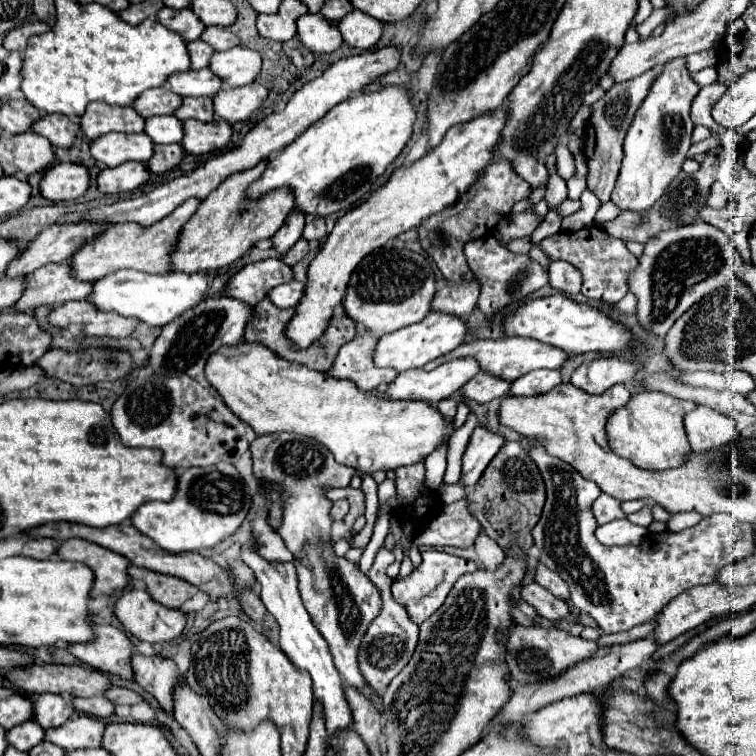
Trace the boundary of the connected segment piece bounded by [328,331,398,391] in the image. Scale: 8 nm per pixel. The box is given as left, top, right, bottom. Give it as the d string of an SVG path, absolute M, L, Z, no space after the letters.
M364 331L360 337L348 341L340 347L340 353L328 375L350 379L364 391L374 391L380 383L392 383L392 379L398 377L398 371L392 367L376 367L376 345L378 337L370 331Z

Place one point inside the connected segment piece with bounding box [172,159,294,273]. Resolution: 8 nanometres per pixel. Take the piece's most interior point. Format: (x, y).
(228, 223)

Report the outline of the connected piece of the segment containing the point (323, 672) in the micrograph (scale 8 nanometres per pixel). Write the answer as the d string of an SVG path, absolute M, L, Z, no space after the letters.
M248 539L242 545L242 561L252 567L256 581L262 585L260 591L260 599L264 601L266 609L276 617L278 625L280 625L280 649L286 653L286 657L294 663L296 669L306 671L312 677L312 691L314 691L314 699L318 703L322 703L324 707L324 719L326 719L326 733L328 739L332 739L336 733L346 731L348 727L352 727L352 711L350 705L346 701L346 693L344 693L344 683L342 677L338 675L338 669L332 663L332 655L330 649L326 647L324 637L318 633L318 629L312 625L310 615L306 613L302 599L300 599L300 591L298 591L298 575L296 575L296 567L292 563L270 563L264 561L256 551L254 551L254 541Z

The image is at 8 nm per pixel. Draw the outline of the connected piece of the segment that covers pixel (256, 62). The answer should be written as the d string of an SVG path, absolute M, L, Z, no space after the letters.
M232 47L228 51L214 51L208 67L218 79L222 79L224 85L242 87L256 79L262 59L252 49Z

